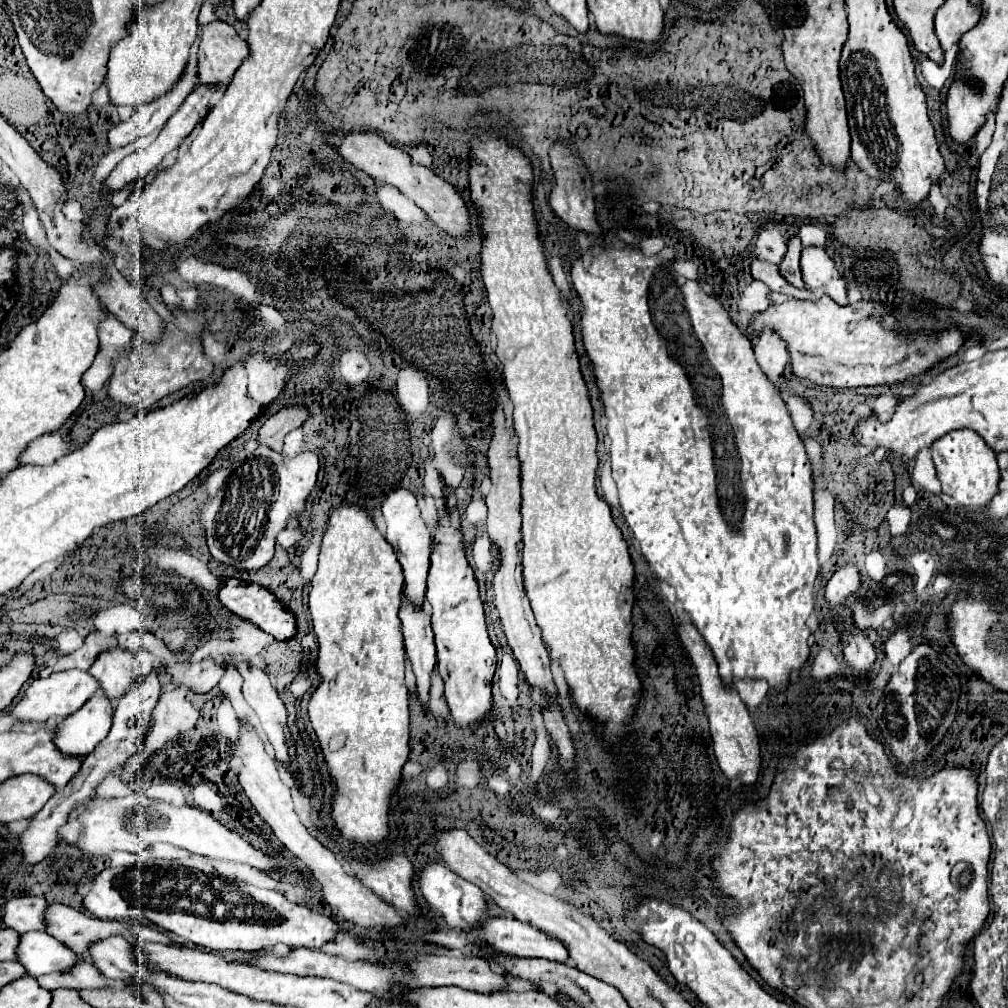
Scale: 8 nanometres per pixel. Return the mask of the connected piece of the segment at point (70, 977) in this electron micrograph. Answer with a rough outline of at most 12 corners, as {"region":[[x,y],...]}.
{"region":[[81,963],[77,971],[41,975],[47,991],[107,989],[95,965]]}

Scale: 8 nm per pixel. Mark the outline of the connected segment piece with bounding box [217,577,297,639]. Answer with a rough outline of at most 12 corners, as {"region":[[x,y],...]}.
{"region":[[235,577],[217,595],[229,611],[277,639],[295,635],[293,615],[263,587]]}

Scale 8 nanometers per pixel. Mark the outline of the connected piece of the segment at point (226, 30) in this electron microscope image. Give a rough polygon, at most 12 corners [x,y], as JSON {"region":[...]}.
{"region":[[225,21],[201,27],[199,83],[225,87],[249,55]]}

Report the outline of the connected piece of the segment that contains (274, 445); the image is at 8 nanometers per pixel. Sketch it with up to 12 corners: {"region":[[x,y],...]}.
{"region":[[283,407],[259,429],[257,441],[281,453],[283,437],[307,419],[303,407]]}

